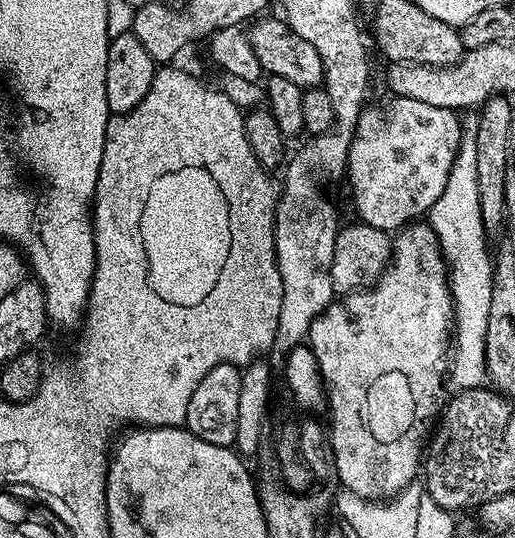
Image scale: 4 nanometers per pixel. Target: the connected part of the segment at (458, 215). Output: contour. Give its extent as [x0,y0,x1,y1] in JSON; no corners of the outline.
[426,135,494,391]

